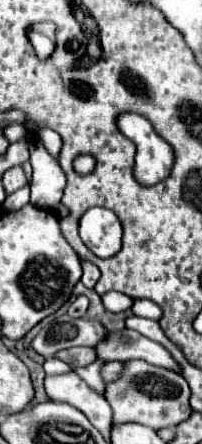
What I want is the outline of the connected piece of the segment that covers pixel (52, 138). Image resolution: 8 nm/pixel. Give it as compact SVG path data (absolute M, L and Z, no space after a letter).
M25 121L33 131L37 131L39 133L39 137L43 139L43 143L45 143L45 147L47 147L47 151L53 155L53 157L57 157L59 155L59 149L61 149L61 143L59 143L59 135L53 131L53 129L49 129L49 127L35 127L31 121Z

